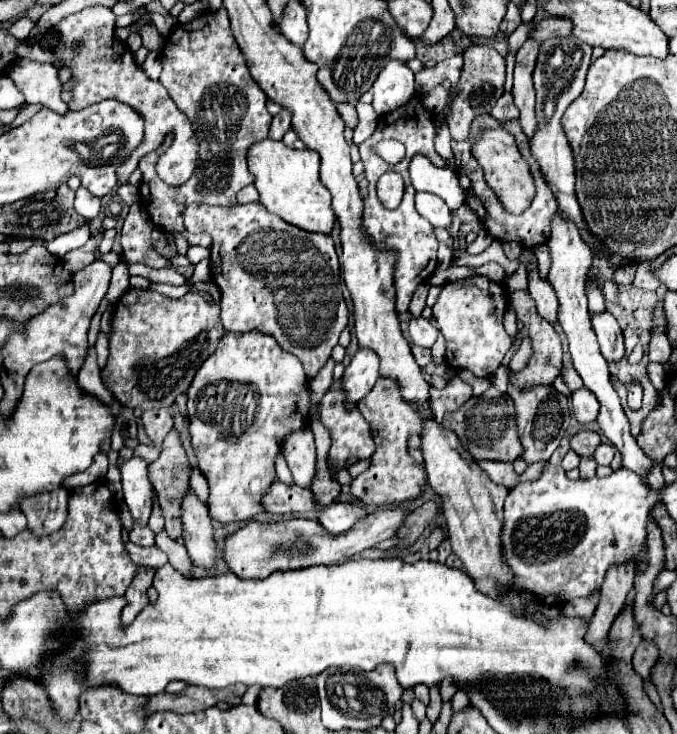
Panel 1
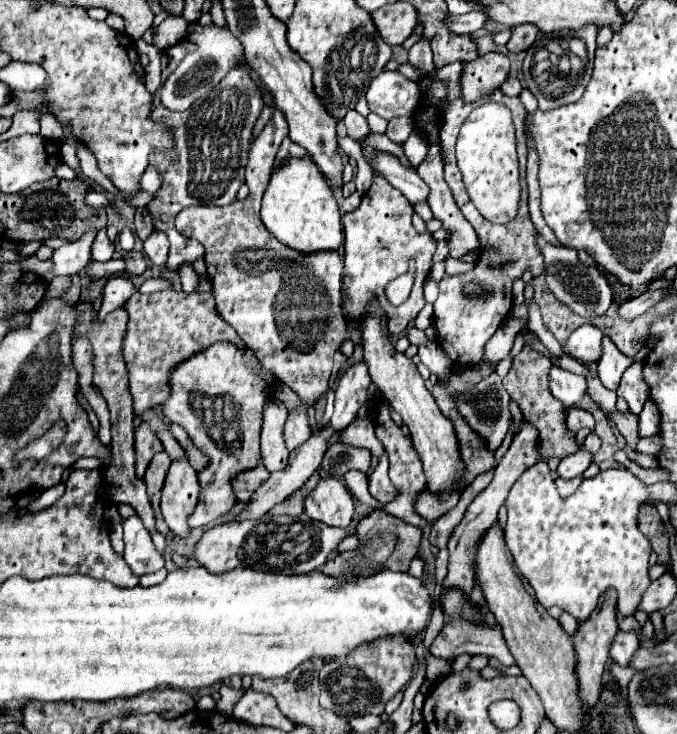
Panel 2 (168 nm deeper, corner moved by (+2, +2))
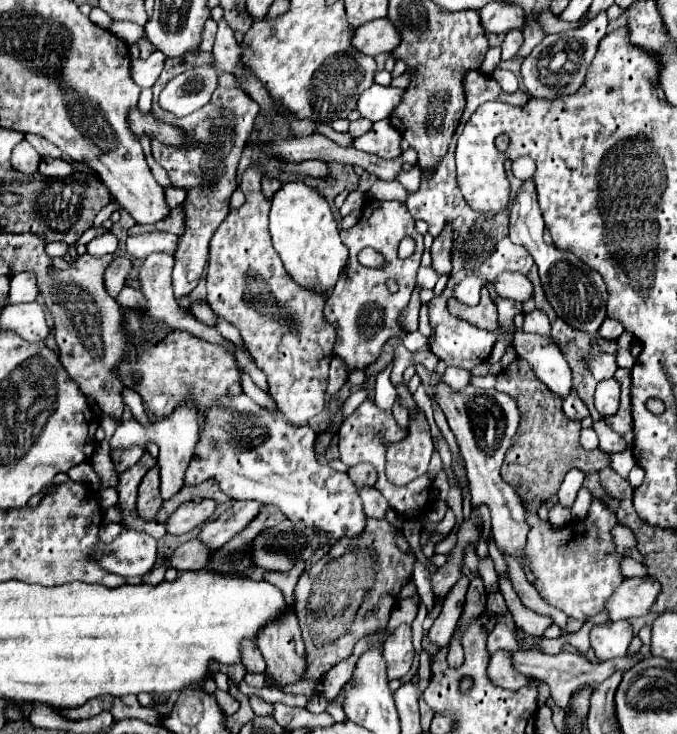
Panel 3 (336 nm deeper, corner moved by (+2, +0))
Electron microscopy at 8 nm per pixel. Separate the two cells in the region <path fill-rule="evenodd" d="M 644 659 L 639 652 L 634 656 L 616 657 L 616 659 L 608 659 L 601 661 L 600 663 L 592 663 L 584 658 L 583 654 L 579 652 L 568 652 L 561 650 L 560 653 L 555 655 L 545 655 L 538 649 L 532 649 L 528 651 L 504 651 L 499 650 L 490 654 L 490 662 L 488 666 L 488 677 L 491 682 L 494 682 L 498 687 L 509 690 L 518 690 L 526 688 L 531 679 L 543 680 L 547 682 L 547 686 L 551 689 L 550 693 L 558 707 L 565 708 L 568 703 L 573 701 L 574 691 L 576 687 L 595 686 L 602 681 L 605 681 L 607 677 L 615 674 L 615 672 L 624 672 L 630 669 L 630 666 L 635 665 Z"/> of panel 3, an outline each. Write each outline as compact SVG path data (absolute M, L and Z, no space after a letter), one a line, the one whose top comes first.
M532 649L528 651L517 651L512 653L512 658L514 661L515 670L521 672L522 674L533 676L537 680L543 680L547 682L547 686L551 689L550 693L554 701L557 703L558 707L565 708L568 703L573 701L574 691L576 687L585 686L595 686L602 681L605 681L607 677L615 674L615 672L624 672L630 669L630 666L635 665L644 659L639 652L634 656L616 657L616 659L608 659L606 661L601 661L600 663L592 663L591 660L588 661L584 658L583 654L579 652L568 652L561 650L560 653L555 655L545 655L545 653L540 652L538 649Z
M499 650L490 654L487 671L491 682L494 682L498 687L509 690L526 688L531 679L534 679L533 676L515 670L511 651Z

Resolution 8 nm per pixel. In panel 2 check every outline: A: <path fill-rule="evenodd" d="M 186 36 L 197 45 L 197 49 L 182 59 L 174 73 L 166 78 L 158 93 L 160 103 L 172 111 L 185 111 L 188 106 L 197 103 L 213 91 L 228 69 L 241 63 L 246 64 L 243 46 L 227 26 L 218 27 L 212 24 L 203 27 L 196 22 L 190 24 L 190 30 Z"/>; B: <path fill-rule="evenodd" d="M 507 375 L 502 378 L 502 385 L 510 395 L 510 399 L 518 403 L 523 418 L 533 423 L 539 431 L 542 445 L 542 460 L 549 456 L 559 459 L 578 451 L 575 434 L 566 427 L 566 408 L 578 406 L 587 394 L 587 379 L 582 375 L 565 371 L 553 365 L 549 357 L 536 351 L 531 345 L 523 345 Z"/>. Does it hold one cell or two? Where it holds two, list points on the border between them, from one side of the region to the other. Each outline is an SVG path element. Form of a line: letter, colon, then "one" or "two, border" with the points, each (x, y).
A: one
B: two, border (555, 365), (549, 370), (549, 388), (550, 392), (565, 408)

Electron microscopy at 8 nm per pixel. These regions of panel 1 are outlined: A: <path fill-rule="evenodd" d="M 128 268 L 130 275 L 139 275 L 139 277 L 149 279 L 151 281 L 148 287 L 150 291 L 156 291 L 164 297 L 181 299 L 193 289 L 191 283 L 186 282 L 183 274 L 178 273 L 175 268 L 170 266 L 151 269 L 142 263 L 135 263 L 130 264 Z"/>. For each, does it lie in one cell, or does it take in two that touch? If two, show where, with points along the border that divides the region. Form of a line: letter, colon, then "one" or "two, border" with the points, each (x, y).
A: two, border (151, 283), (170, 282), (176, 285), (187, 283)

